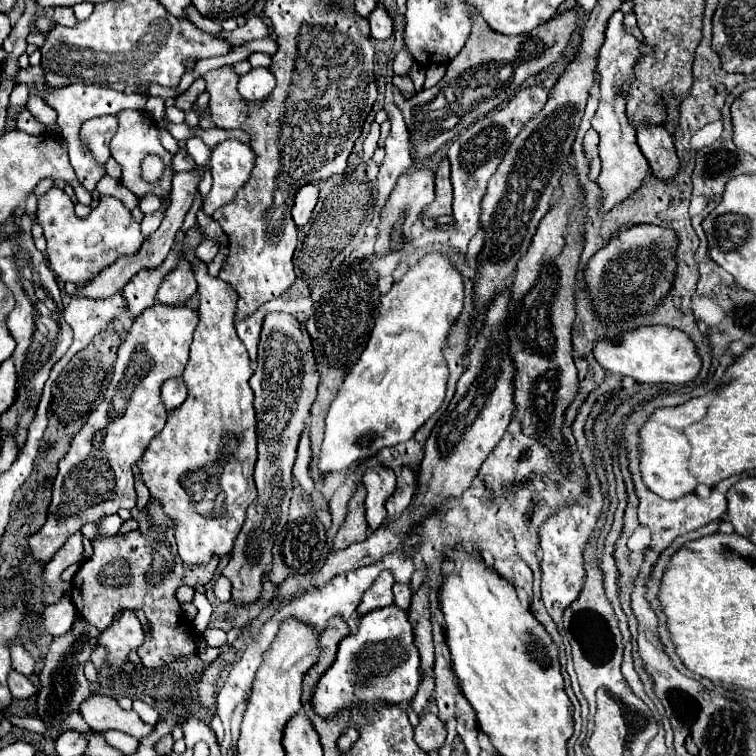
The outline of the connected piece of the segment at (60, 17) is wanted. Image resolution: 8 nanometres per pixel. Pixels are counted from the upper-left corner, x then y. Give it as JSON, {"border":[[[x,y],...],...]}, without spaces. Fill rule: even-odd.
{"border":[[[56,8],[52,14],[52,20],[60,26],[76,26],[78,24],[72,8]]]}

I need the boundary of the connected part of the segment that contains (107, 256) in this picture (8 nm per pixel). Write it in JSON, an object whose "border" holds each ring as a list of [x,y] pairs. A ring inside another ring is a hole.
{"border":[[[52,186],[42,198],[38,198],[36,220],[44,228],[50,268],[62,282],[74,282],[76,286],[88,284],[118,258],[136,256],[142,246],[140,224],[132,218],[130,210],[112,196],[100,196],[98,208],[94,208],[86,218],[78,218],[74,214],[74,202],[70,196],[62,188]]]}

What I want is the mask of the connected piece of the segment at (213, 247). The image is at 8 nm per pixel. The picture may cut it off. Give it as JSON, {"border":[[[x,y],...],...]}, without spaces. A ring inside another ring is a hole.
{"border":[[[210,238],[202,240],[202,244],[194,252],[194,256],[198,260],[202,260],[204,264],[210,264],[216,258],[216,254],[218,254],[218,244],[214,244],[214,240],[210,240]]]}

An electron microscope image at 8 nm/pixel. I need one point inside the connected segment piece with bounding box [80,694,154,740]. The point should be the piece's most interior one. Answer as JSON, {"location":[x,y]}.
{"location":[101,712]}

